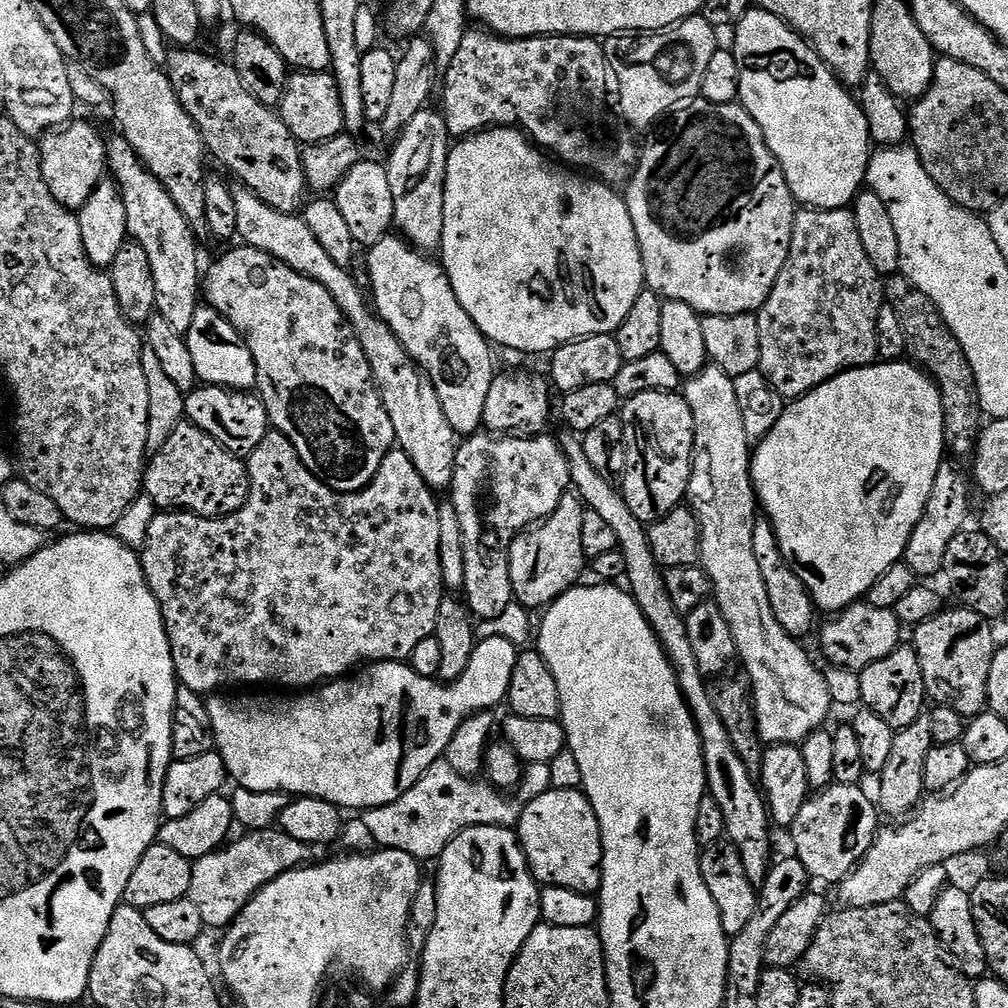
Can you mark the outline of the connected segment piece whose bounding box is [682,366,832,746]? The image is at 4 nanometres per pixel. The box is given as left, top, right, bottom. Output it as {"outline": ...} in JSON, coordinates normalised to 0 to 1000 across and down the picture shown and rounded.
{"outline":[[[700,363],[678,382],[677,392],[688,411],[690,424],[690,446],[687,450],[687,473],[683,479],[682,495],[694,520],[693,563],[706,574],[708,598],[716,605],[716,613],[720,613],[724,629],[728,629],[731,652],[736,659],[738,655],[738,663],[742,666],[740,671],[744,676],[746,693],[750,696],[750,715],[755,735],[762,740],[797,739],[803,728],[814,725],[820,719],[817,717],[825,706],[825,687],[821,684],[820,673],[798,648],[798,643],[794,640],[797,638],[791,632],[780,629],[776,621],[772,621],[768,596],[760,585],[760,577],[752,562],[748,546],[752,497],[750,483],[746,480],[746,448],[744,438],[740,435],[740,423],[736,421],[736,407],[732,407],[729,376],[719,371],[715,365]]]}

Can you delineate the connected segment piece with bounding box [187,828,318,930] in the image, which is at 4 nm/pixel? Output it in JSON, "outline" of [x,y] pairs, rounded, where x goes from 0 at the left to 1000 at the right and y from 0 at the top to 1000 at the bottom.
{"outline":[[[277,821],[251,823],[231,835],[217,845],[209,845],[191,854],[186,892],[199,904],[203,920],[207,922],[223,922],[238,908],[256,882],[289,862],[309,858],[314,852],[313,838],[296,835]]]}

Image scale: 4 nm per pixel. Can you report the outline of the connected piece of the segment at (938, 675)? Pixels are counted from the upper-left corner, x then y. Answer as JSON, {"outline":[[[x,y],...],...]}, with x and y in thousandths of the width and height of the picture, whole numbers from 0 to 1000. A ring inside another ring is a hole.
{"outline":[[[938,602],[927,613],[908,620],[907,642],[915,661],[921,694],[926,699],[963,712],[980,702],[980,674],[990,638],[984,628],[985,616],[961,603],[947,602]]]}

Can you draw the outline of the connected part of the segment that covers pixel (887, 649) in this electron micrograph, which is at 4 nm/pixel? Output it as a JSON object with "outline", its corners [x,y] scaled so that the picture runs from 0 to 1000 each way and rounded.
{"outline":[[[850,597],[838,603],[836,607],[826,610],[813,624],[813,639],[825,659],[833,663],[842,663],[845,669],[852,669],[863,657],[879,653],[881,649],[894,642],[893,626],[895,620],[888,606],[883,603],[872,603],[860,597]]]}

